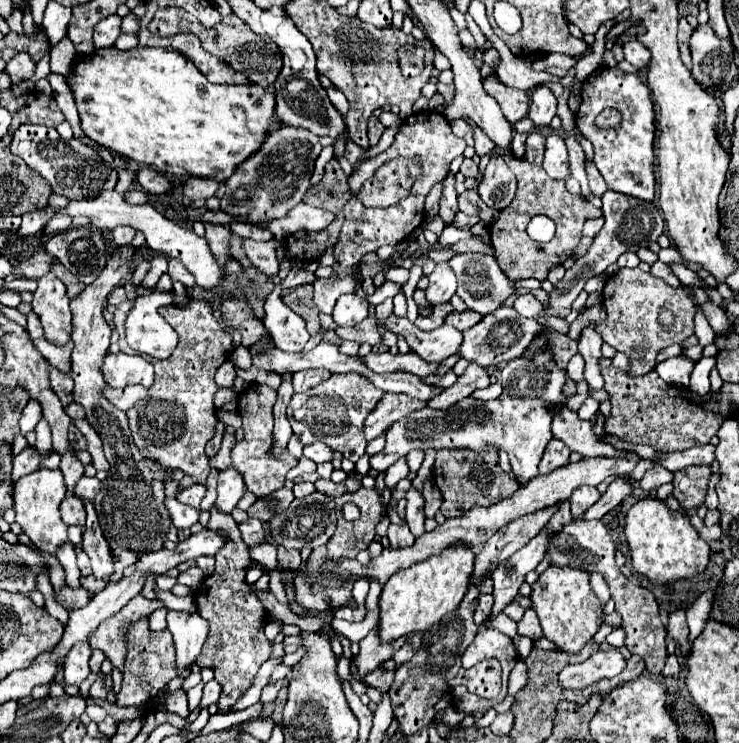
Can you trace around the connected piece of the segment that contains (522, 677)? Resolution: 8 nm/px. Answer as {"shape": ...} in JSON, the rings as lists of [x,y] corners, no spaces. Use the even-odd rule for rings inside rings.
{"shape":[[[519,659],[513,671],[509,673],[509,695],[515,695],[517,691],[521,691],[525,683],[527,683],[527,667],[525,667],[525,661]]]}

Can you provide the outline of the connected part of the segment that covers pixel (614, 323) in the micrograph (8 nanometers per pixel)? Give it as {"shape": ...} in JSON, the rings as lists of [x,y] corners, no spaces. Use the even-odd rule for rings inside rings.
{"shape":[[[639,267],[621,269],[613,277],[607,279],[605,289],[601,293],[603,307],[607,311],[607,319],[597,325],[597,333],[603,343],[613,349],[625,353],[631,359],[631,375],[639,377],[655,369],[655,355],[671,345],[681,344],[693,335],[693,315],[695,301],[691,299],[685,287],[673,289],[663,279],[657,279],[649,273],[643,273]],[[655,313],[655,321],[653,315]],[[661,313],[667,313],[661,317]]]}

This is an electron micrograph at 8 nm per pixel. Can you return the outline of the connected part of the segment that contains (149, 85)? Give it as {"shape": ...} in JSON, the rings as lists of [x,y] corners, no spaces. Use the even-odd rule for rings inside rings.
{"shape":[[[135,47],[131,51],[97,49],[97,55],[91,55],[89,59],[79,57],[79,61],[73,67],[73,75],[67,79],[67,85],[75,93],[75,101],[77,101],[77,109],[79,109],[79,117],[81,117],[81,129],[85,131],[87,137],[91,137],[99,145],[107,147],[109,151],[115,151],[121,157],[133,159],[143,165],[155,165],[155,169],[159,173],[169,173],[169,175],[211,177],[211,179],[223,183],[233,175],[235,167],[239,167],[245,159],[249,159],[253,153],[257,153],[261,149],[261,143],[265,143],[269,131],[275,131],[281,125],[281,121],[275,115],[275,95],[273,93],[269,93],[257,85],[213,85],[205,79],[205,75],[193,63],[189,63],[189,59],[185,59],[179,51],[173,51],[173,49],[157,49],[157,47]]]}

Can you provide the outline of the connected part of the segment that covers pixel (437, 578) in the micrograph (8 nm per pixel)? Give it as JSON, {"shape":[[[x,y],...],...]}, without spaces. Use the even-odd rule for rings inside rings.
{"shape":[[[453,543],[445,547],[439,555],[431,555],[421,563],[413,563],[409,569],[397,571],[383,587],[379,599],[379,635],[385,643],[395,641],[403,635],[425,631],[437,623],[445,613],[451,613],[461,603],[469,577],[473,571],[473,549],[465,543]]]}

